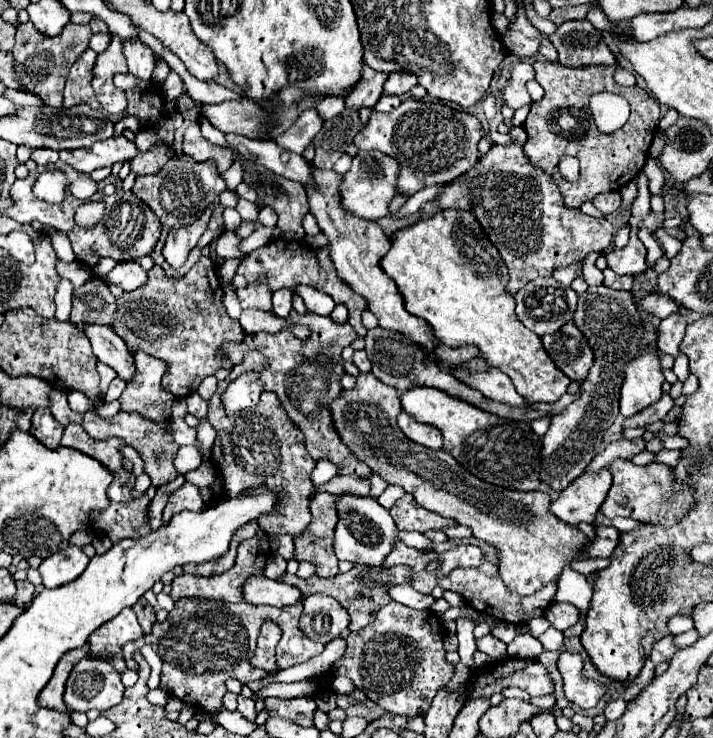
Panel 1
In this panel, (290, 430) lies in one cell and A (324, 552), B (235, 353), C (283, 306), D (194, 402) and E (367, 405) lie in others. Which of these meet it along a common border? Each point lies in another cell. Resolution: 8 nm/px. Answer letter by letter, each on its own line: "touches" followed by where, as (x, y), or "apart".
A: touches (309, 521)
B: touches (294, 423)
C: apart
D: touches (207, 409)
E: apart

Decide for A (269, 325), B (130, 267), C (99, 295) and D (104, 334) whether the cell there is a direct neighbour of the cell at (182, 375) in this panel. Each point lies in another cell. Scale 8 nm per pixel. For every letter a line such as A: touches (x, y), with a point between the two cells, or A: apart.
A: touches (242, 327)
B: touches (139, 287)
C: touches (114, 312)
D: touches (121, 338)

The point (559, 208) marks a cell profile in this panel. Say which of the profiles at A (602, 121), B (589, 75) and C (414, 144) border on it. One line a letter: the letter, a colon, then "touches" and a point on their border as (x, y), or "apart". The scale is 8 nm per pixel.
A: apart
B: touches (545, 172)
C: touches (463, 173)

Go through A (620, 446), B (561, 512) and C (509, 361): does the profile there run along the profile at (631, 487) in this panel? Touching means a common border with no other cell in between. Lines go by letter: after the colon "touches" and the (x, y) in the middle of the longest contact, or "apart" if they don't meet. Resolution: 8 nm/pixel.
A: touches (619, 458)
B: touches (608, 490)
C: apart

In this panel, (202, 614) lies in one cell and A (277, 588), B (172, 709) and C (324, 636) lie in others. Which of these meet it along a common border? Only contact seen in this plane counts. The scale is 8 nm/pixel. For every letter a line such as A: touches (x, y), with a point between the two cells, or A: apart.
A: touches (270, 605)
B: touches (177, 698)
C: touches (301, 630)

